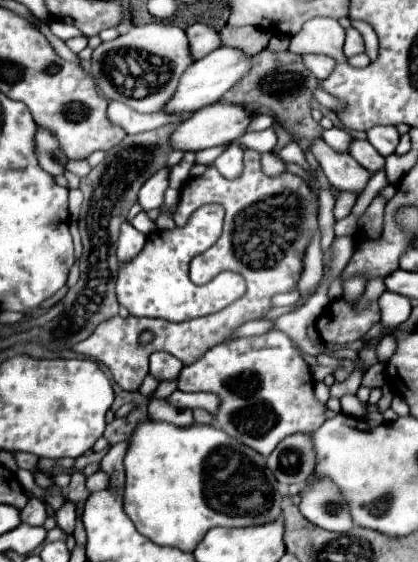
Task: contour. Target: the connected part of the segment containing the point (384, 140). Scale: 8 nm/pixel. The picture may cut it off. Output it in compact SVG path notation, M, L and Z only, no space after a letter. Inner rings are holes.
M375 126L367 132L369 142L377 148L381 156L391 156L399 144L399 132L395 126Z

